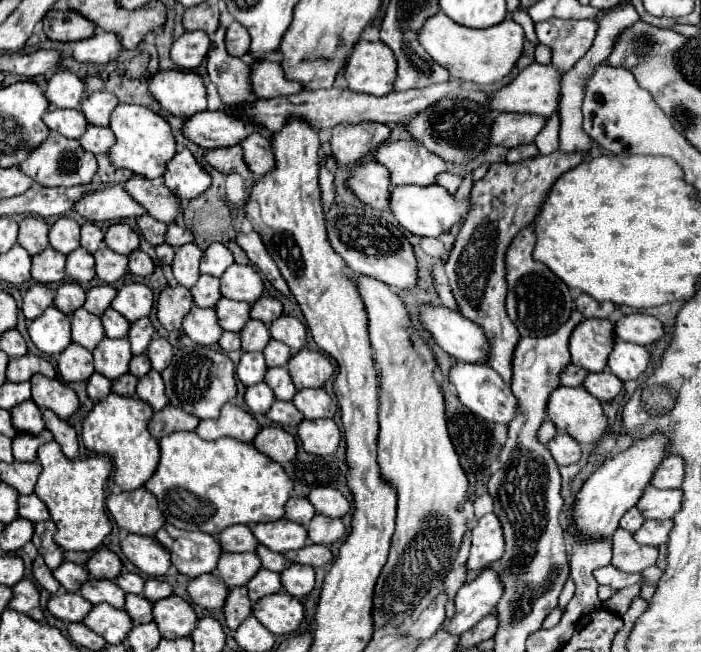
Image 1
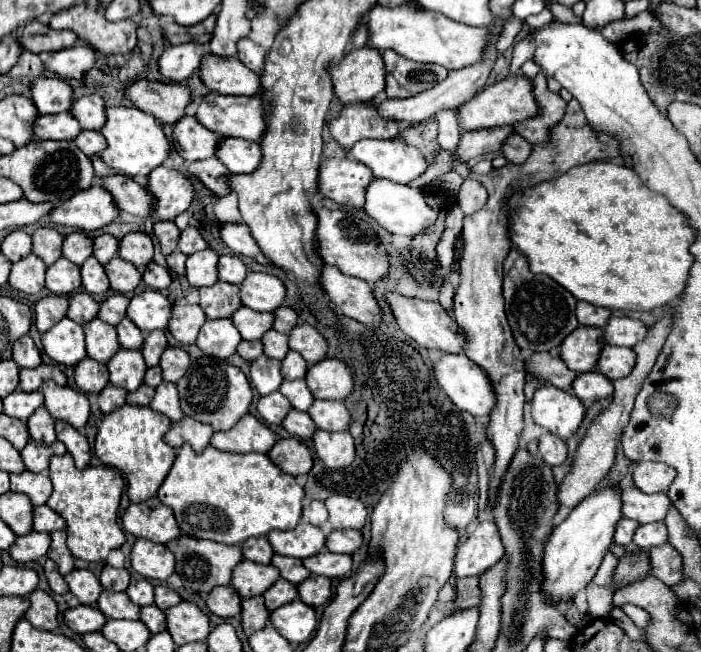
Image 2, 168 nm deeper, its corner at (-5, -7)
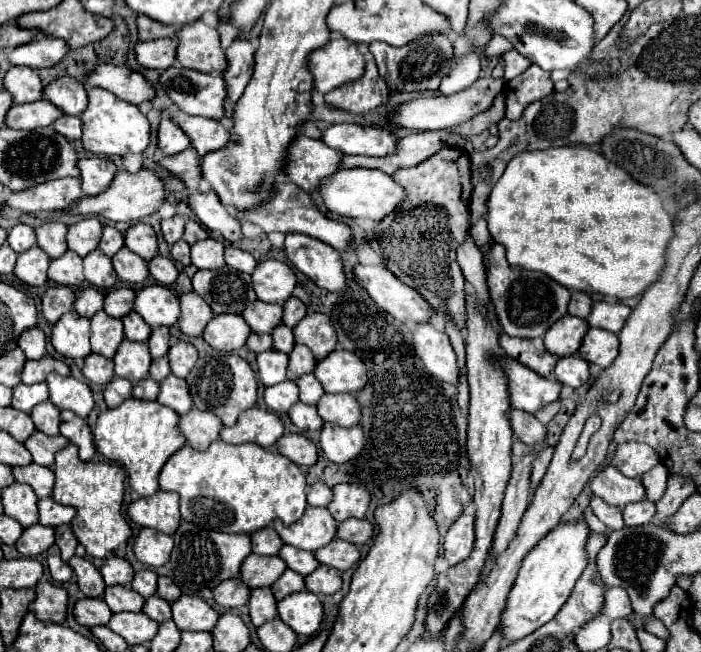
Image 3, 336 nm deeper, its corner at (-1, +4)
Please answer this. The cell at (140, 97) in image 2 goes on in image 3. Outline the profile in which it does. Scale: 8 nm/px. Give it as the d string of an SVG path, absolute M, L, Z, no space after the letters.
M101 64L87 74L85 86L97 86L97 88L109 90L121 100L131 104L151 102L155 98L155 88L151 86L151 82L143 74L127 66Z

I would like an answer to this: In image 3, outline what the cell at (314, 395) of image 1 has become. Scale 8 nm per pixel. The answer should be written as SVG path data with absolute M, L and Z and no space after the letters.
M323 394L317 404L317 412L325 422L339 426L357 426L361 418L359 404L353 394Z

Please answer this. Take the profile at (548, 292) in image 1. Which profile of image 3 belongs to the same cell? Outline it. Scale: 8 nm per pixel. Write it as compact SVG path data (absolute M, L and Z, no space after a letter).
M485 218L477 220L477 226L471 228L471 236L477 246L489 245L487 286L495 304L499 324L507 336L543 338L547 328L551 328L555 320L567 316L571 292L561 284L555 284L555 280L549 280L549 276L543 276L543 272L523 272L523 268L511 268L511 264L507 264L501 244L495 244L491 240Z

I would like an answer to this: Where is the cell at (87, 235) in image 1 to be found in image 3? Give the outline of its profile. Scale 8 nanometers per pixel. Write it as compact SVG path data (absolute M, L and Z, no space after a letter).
M105 226L103 228L103 234L101 234L101 240L99 240L99 250L105 254L105 256L113 256L117 250L121 250L125 244L125 238L119 230L111 228L111 226Z

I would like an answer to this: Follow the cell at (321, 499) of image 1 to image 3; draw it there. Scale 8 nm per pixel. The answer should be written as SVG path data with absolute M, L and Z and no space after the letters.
M337 484L333 486L333 500L327 506L335 520L347 518L363 518L369 506L369 492L357 484Z

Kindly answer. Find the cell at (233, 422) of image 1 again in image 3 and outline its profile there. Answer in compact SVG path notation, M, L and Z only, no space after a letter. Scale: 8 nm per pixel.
M251 408L237 418L235 426L231 428L225 426L219 436L227 444L255 442L263 448L271 448L283 436L283 422L275 412Z

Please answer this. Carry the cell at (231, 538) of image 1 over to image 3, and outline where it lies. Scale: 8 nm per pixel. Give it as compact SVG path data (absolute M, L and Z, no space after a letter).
M271 526L261 528L259 532L251 532L251 544L253 544L253 552L255 554L263 554L263 552L279 552L279 548L283 546L283 540L275 534L275 530Z

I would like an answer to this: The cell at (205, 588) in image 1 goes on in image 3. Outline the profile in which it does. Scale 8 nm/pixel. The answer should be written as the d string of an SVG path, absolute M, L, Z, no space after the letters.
M241 578L235 580L223 580L223 584L217 584L213 588L213 598L219 606L223 608L237 608L237 606L245 606L249 600L249 586L243 584Z

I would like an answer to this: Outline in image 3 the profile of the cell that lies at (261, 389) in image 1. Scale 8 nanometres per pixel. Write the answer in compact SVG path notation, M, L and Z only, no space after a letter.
M285 380L285 382L279 382L275 386L265 388L263 400L265 400L267 408L273 412L277 412L277 414L287 412L295 402L299 402L299 390L297 390L295 382Z

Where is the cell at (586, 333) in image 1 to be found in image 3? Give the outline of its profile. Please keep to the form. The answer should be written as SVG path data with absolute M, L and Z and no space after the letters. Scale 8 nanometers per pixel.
M563 316L557 320L545 334L545 348L551 354L557 356L571 356L579 352L579 344L583 342L583 336L587 334L589 324L583 318L575 316Z

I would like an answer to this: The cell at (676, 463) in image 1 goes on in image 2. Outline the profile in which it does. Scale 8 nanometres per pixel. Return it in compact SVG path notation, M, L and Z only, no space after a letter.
M639 461L633 471L633 485L645 493L663 493L675 479L675 469L657 461Z

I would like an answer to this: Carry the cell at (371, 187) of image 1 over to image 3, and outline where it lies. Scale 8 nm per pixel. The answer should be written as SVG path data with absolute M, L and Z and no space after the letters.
M299 134L299 140L295 140L289 148L285 178L305 192L317 192L323 178L341 170L339 160L343 160L343 152L335 152L321 140L311 140Z

